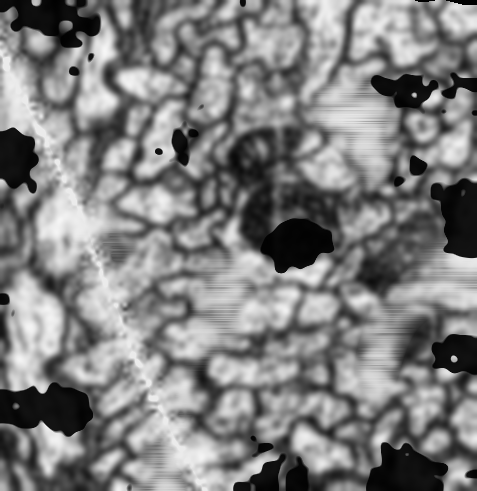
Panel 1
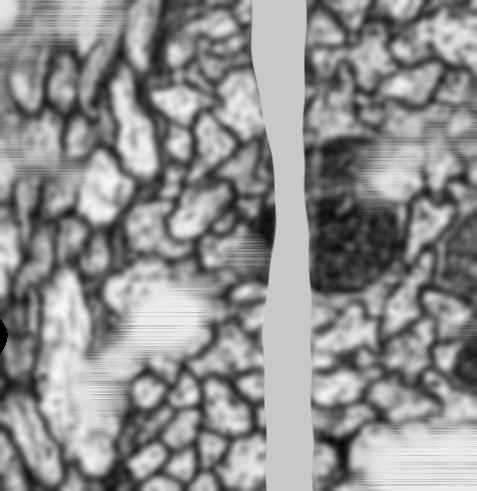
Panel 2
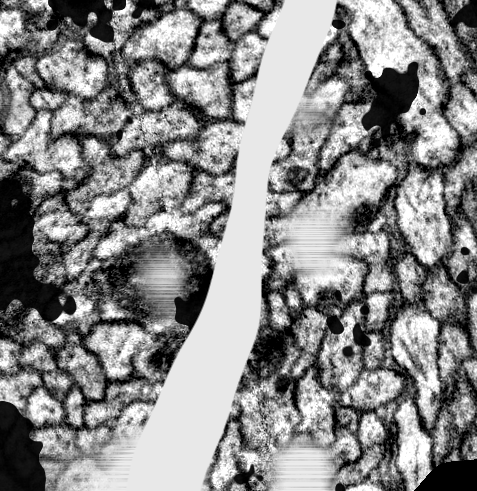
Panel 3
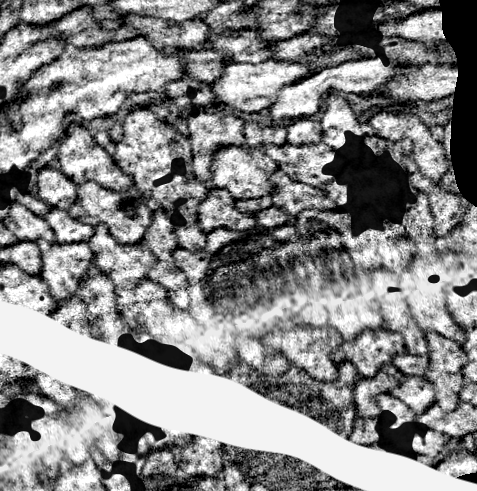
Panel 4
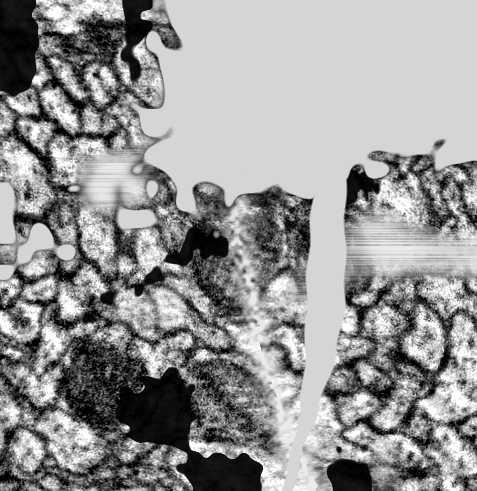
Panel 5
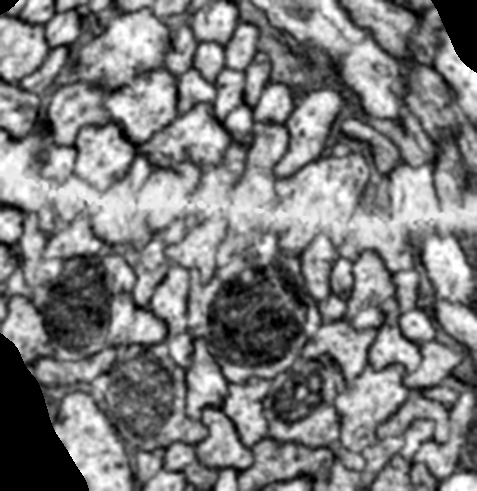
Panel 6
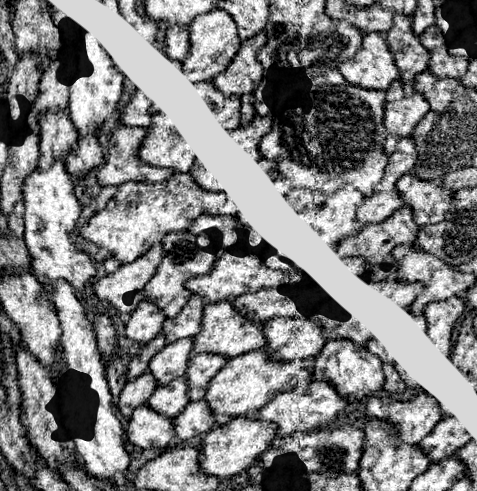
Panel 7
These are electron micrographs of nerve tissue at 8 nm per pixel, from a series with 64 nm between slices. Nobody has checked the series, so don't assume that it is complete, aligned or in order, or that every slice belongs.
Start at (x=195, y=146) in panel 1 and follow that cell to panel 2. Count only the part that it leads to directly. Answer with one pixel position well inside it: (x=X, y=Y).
(x=242, y=171)

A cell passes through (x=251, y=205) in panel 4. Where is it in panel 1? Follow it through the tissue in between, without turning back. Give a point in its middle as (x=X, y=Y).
(x=208, y=190)

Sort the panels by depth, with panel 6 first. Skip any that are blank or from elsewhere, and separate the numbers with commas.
6, 5, 2, 4, 7, 3, 1

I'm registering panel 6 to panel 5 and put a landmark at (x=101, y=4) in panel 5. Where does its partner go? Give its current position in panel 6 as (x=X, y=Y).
(x=340, y=49)

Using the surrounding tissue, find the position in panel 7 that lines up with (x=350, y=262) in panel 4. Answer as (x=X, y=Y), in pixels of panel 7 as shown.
(x=324, y=31)

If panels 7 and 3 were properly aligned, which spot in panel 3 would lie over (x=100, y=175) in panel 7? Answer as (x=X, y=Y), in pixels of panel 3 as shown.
(x=382, y=245)

